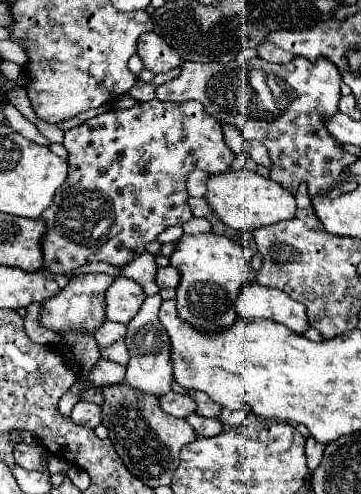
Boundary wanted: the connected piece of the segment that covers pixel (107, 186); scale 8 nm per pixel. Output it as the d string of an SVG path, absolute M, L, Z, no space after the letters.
M137 102L127 110L109 110L65 132L63 146L69 152L69 178L59 188L53 204L43 212L47 236L43 238L43 260L53 274L71 274L87 262L125 266L145 254L145 246L169 226L183 226L193 218L189 210L187 178L193 170L223 174L235 156L225 146L221 124L203 112L199 102Z

